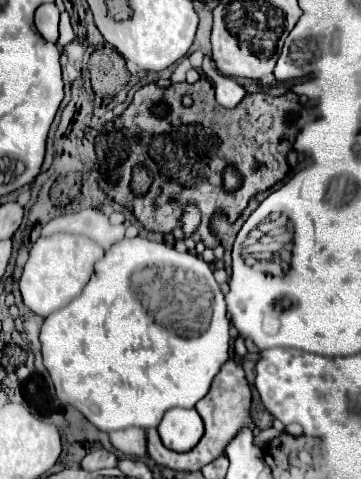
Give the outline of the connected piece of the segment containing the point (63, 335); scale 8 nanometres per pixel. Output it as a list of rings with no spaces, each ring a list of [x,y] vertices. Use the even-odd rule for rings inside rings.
[[[124,238],[120,242],[116,242],[114,246],[110,246],[104,254],[102,260],[98,260],[94,264],[94,274],[88,280],[88,284],[84,286],[82,294],[76,296],[70,304],[66,304],[64,308],[52,312],[44,324],[42,324],[42,332],[40,332],[40,342],[42,342],[42,358],[44,358],[44,366],[54,382],[56,388],[56,396],[64,402],[70,404],[74,408],[78,408],[88,422],[92,422],[98,430],[102,432],[112,432],[116,430],[114,426],[138,426],[138,428],[156,428],[164,416],[166,410],[170,408],[194,408],[194,404],[206,396],[206,392],[210,390],[212,378],[218,374],[220,366],[228,360],[228,334],[230,328],[230,320],[226,316],[226,302],[224,302],[224,294],[218,288],[218,282],[214,280],[214,274],[210,270],[210,266],[196,254],[186,252],[178,254],[174,248],[166,246],[166,244],[158,244],[146,238]]]

